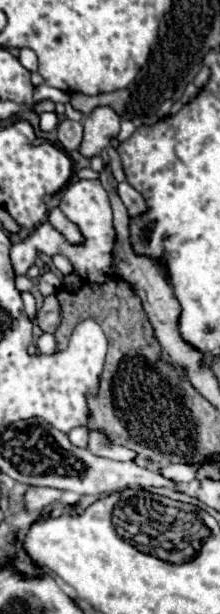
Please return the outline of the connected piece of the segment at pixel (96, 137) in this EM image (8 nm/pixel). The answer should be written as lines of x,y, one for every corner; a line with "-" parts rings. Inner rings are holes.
99,106
93,112
89,112
83,118
85,136
79,146
79,152
87,158
97,156
119,134
119,124
121,124
121,118
113,108

